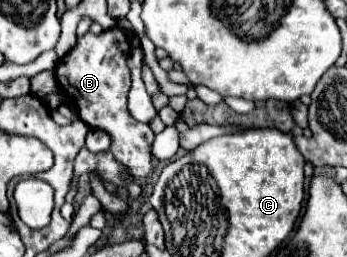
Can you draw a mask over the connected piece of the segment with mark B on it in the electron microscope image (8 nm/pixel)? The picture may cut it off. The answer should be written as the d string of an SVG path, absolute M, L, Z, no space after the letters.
M117 26L100 34L85 34L59 59L55 77L67 101L77 109L79 119L91 129L101 129L111 137L109 151L115 159L125 163L129 171L133 171L133 177L145 177L151 171L153 131L147 123L135 121L127 111L127 91L131 87L131 71L127 65L127 57L131 55L129 43L127 33Z

